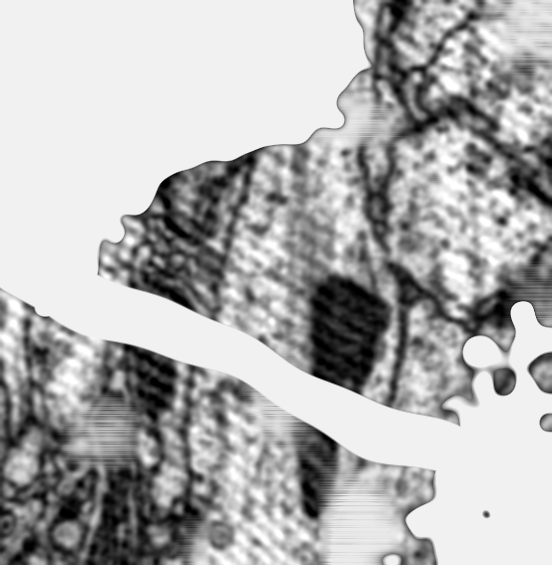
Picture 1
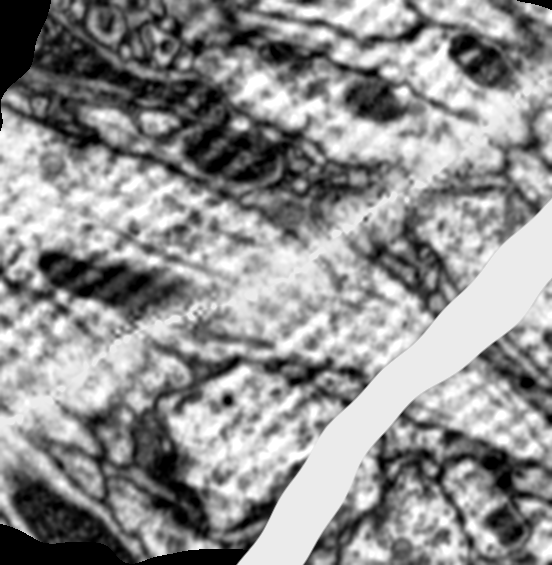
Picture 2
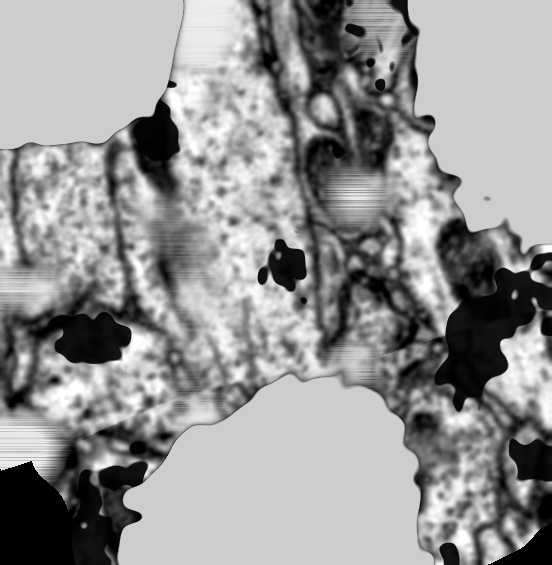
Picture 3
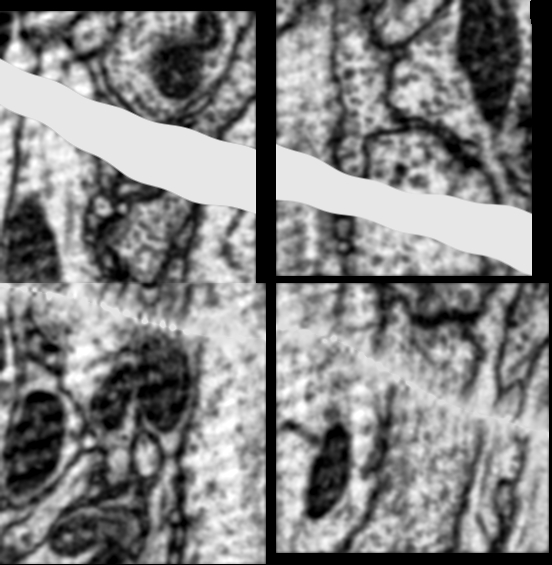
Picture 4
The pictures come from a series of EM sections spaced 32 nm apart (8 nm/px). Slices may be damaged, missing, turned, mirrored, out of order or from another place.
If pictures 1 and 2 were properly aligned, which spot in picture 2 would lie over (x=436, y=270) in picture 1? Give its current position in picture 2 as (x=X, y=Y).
(x=210, y=400)

